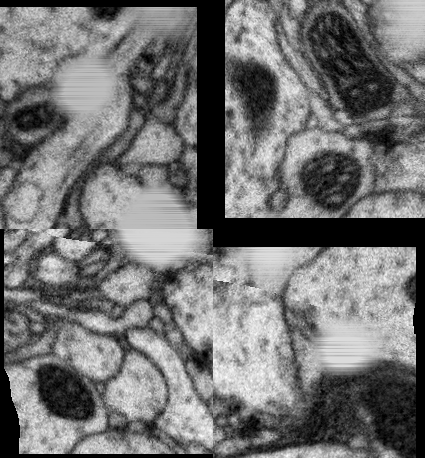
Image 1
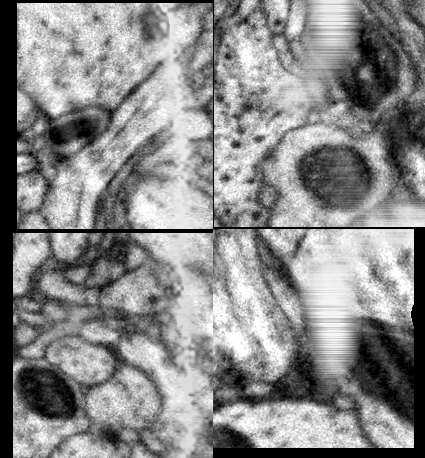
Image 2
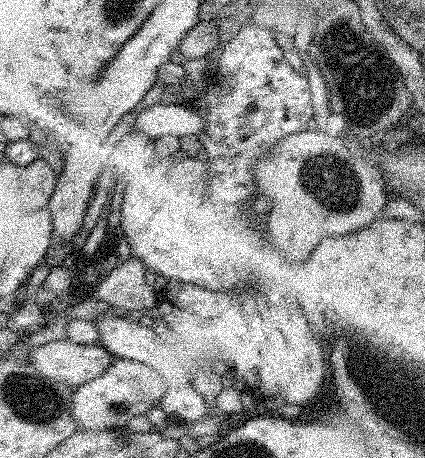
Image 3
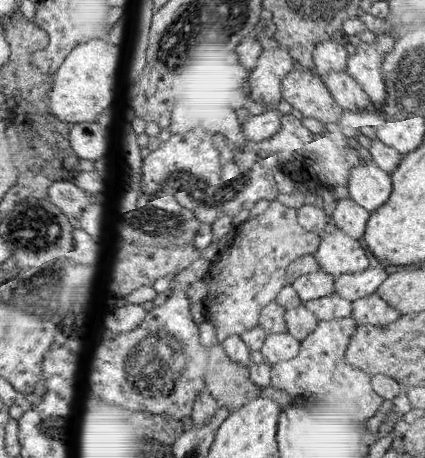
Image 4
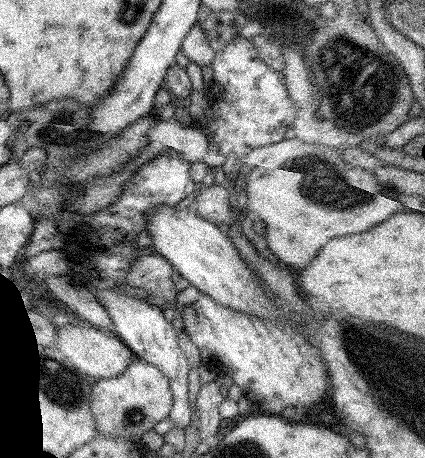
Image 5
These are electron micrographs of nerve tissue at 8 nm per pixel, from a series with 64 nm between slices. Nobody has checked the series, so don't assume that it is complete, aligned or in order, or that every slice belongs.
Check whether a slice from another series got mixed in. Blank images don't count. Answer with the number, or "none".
4

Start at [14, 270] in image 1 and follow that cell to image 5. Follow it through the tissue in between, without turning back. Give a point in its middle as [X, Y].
[15, 223]

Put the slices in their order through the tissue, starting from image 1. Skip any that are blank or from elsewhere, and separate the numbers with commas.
1, 2, 3, 5

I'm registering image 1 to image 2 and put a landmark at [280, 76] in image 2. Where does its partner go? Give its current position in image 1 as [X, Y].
[278, 63]

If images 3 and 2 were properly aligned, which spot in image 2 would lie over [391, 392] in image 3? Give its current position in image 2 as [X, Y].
[379, 366]

